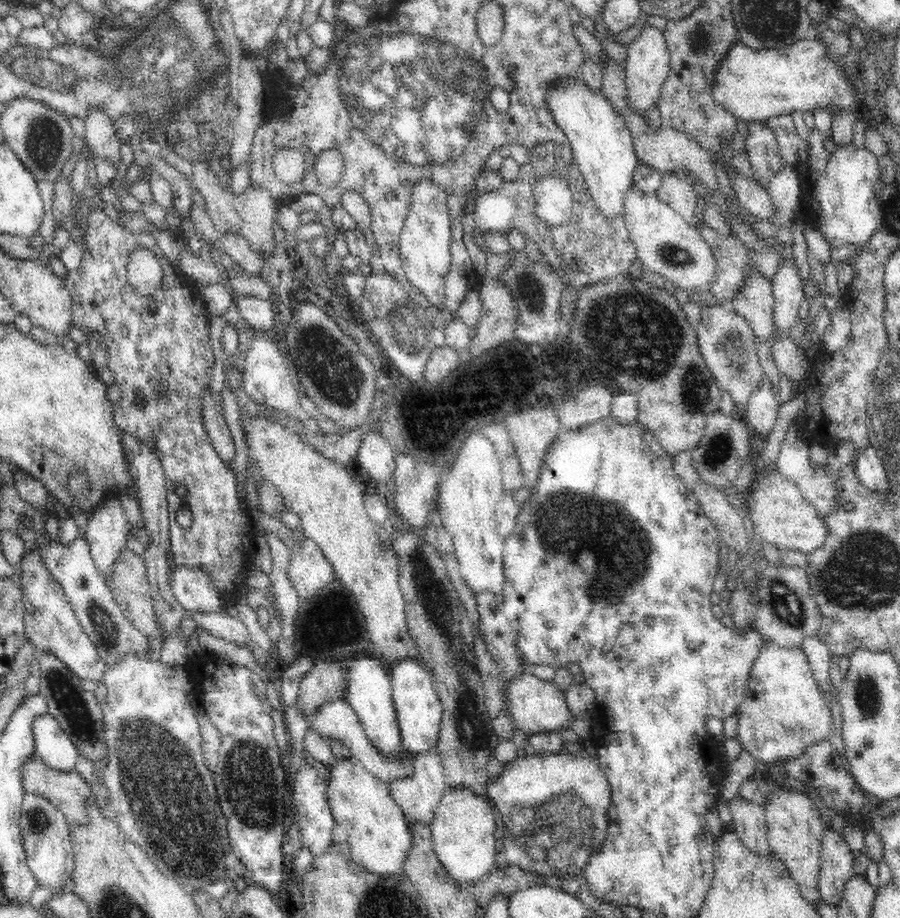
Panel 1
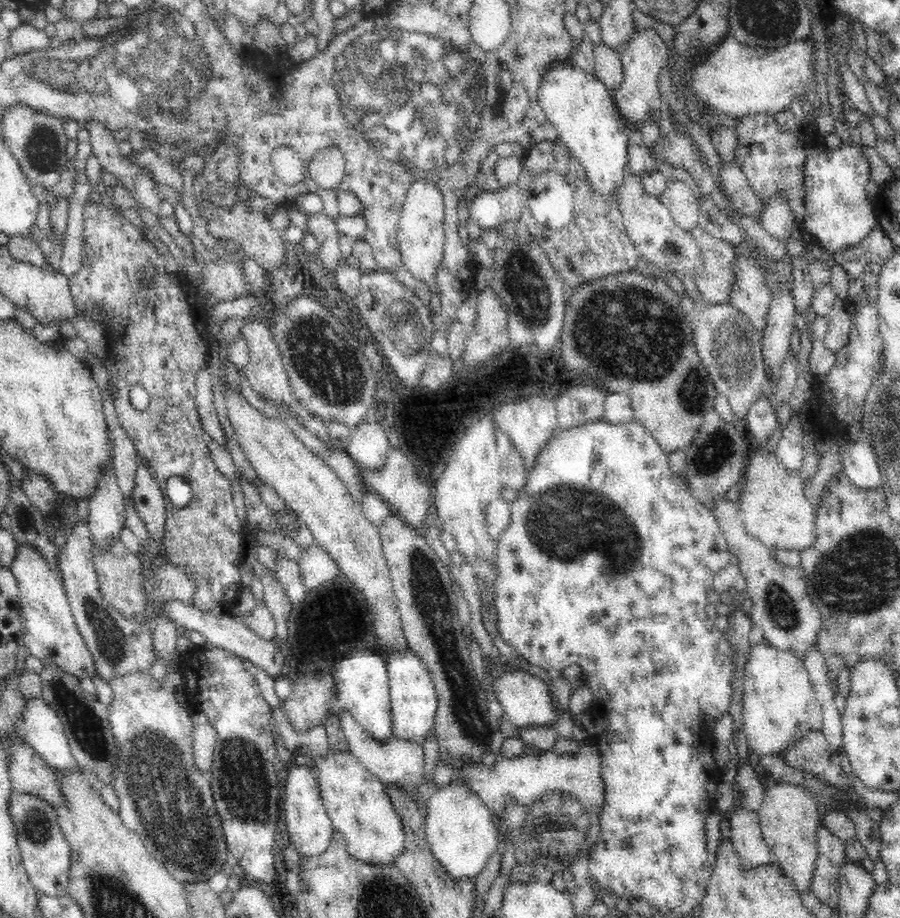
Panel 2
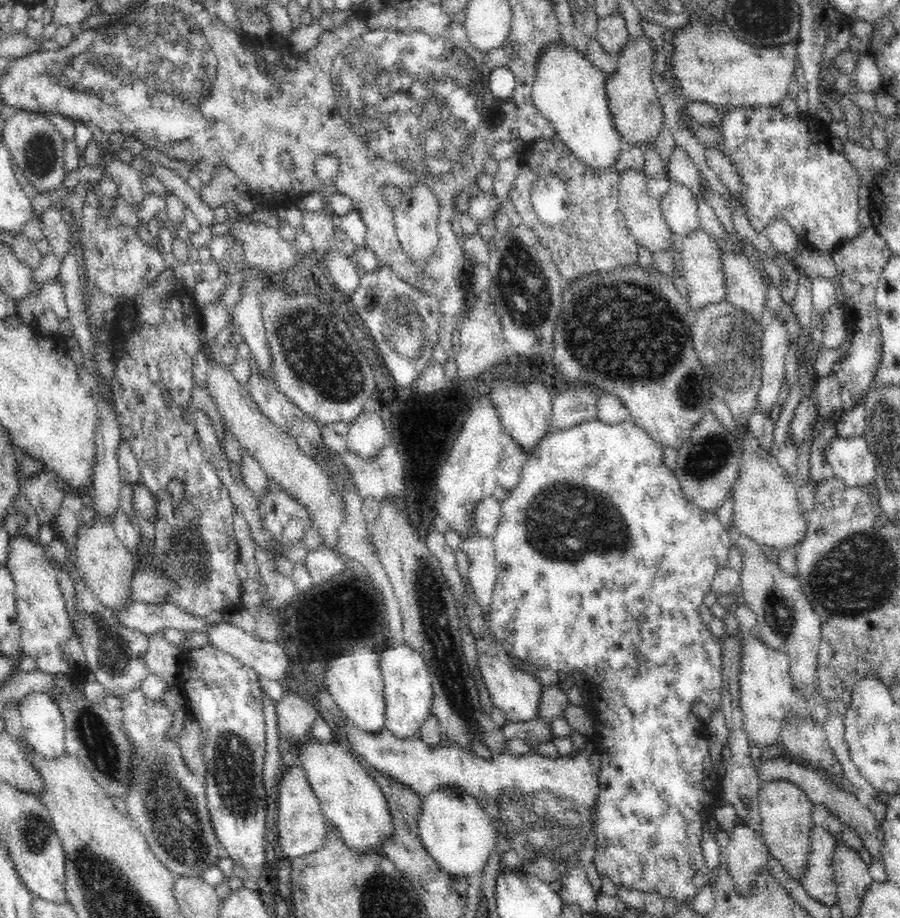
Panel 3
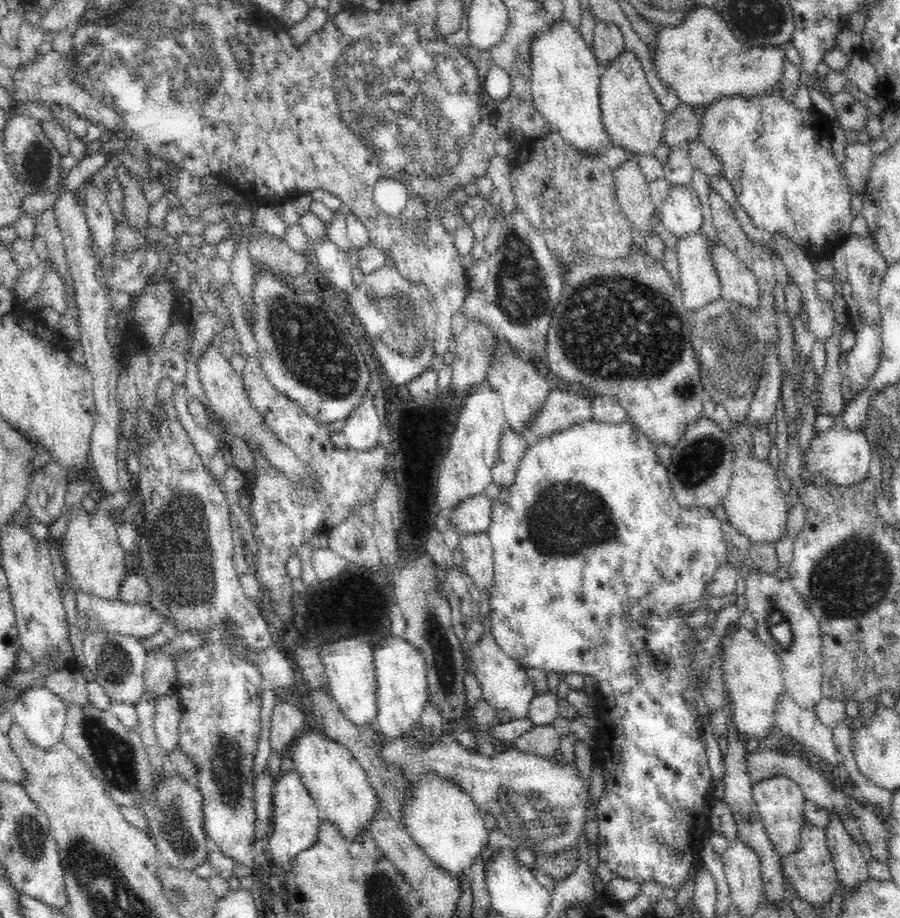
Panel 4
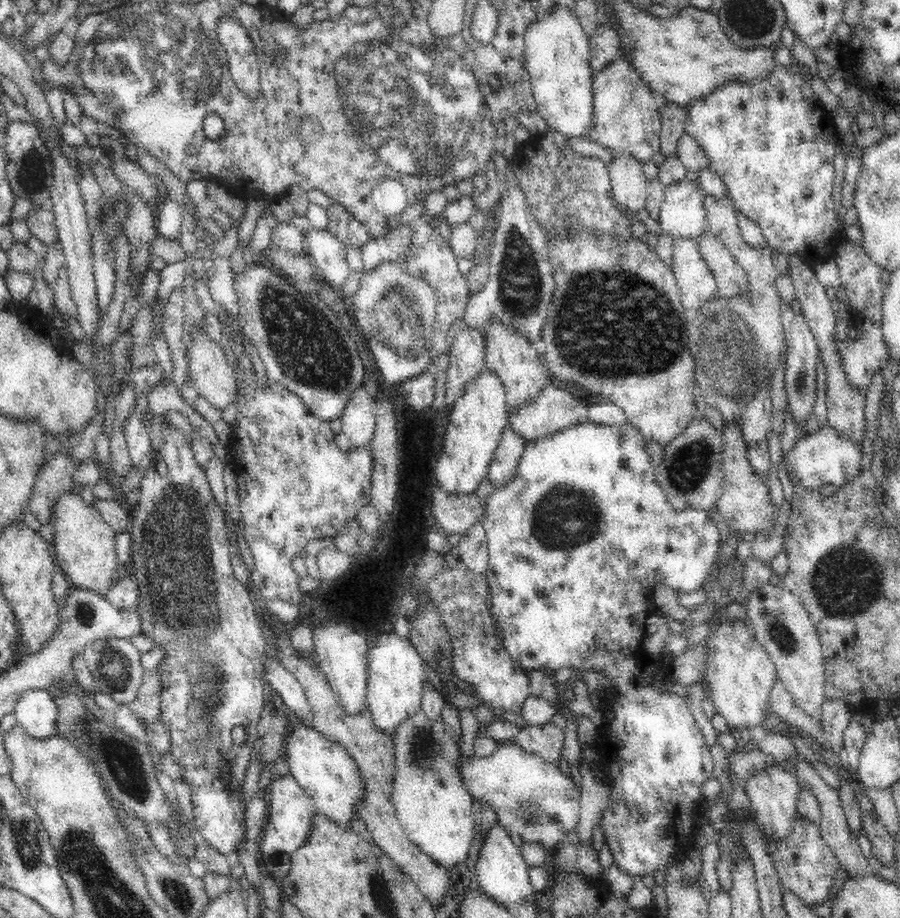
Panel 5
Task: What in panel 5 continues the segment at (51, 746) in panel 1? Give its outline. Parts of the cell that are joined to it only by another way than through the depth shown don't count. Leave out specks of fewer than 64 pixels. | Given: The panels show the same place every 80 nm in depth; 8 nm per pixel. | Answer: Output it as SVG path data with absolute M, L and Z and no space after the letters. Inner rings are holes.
M33 689L25 692L17 702L14 713L18 724L36 741L48 741L59 737L59 705L48 689Z

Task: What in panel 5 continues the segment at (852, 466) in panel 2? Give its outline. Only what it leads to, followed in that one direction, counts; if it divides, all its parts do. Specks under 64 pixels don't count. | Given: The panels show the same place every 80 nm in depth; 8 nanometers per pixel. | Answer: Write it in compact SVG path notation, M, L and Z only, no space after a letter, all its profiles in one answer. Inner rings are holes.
M827 426L816 430L816 432L809 432L807 436L800 438L794 448L786 454L786 470L790 475L790 483L798 484L802 482L806 487L818 489L821 486L830 485L834 488L845 486L847 483L853 482L862 472L862 468L867 466L867 459L864 457L864 448L862 441L858 441L856 437L850 435L842 435L836 427Z

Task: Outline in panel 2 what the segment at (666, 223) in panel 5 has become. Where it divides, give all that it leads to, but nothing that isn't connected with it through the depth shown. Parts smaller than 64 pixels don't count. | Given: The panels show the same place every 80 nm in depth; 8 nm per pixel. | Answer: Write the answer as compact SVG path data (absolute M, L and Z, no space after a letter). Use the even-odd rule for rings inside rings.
M667 180L666 190L658 197L671 211L674 221L690 232L698 223L698 198L682 180Z

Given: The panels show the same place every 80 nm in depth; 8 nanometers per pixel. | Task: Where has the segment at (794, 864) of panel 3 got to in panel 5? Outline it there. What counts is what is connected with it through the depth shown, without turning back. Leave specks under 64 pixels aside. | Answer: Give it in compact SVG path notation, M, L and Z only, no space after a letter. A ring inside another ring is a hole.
M777 764L762 770L758 776L746 779L746 793L757 813L757 821L776 842L790 840L794 832L794 825L800 817L797 804L801 790L797 778L792 773L782 770Z

